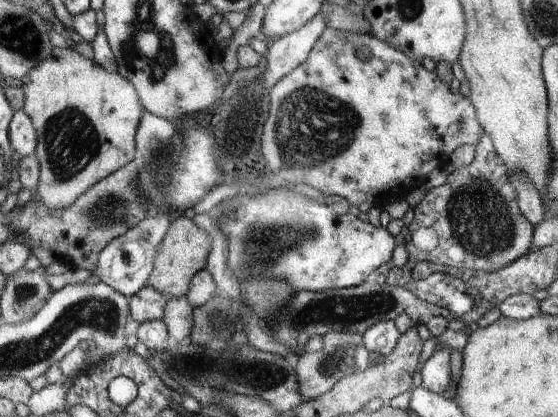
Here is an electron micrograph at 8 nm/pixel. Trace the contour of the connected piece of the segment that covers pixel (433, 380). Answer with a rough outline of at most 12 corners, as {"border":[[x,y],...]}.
{"border":[[439,344],[423,365],[421,386],[445,394],[452,381],[451,352]]}

